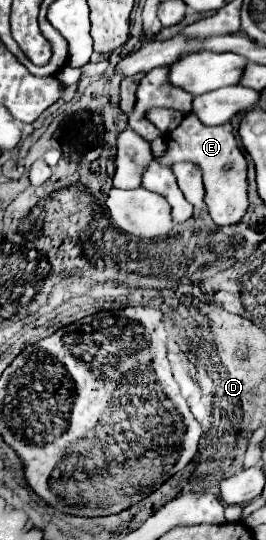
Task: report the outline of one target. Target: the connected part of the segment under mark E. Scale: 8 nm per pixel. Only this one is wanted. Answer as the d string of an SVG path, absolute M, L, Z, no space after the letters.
M187 114L181 126L167 134L167 154L159 162L165 166L173 162L193 162L201 168L205 204L217 226L237 224L243 218L247 210L247 160L233 136L231 124L205 126L195 118L195 114Z

